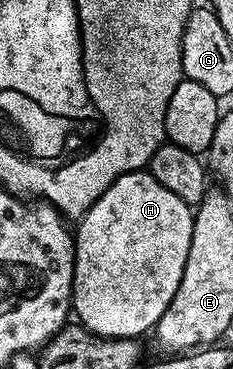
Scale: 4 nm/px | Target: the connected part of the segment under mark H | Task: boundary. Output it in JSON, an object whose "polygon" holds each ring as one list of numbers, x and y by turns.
{"polygon":[[140,171,138,173,126,173,118,177,115,182,103,192,101,199,97,199,97,203,93,203,91,210,81,218,78,225,73,233,75,238,74,287,72,289,72,310,74,316,78,316,76,318,84,328,102,337,138,338,144,336,143,333,145,331,150,332,156,322,159,321,161,315,168,309,169,303,172,302,173,295,177,293,177,287,180,286,181,275,184,274,185,261,188,259,189,243,192,242,192,206,186,205,181,199,177,199,177,195,173,195,173,191,161,187,161,183,157,183,157,179,151,172]]}

